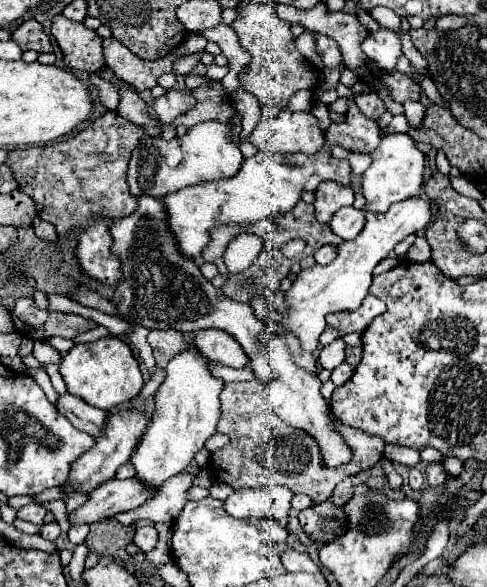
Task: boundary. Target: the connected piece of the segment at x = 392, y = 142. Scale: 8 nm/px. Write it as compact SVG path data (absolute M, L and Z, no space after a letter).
M387 133L381 139L381 147L371 153L373 163L363 173L363 195L367 199L365 211L385 213L393 203L419 197L423 191L425 173L425 153L407 133Z

